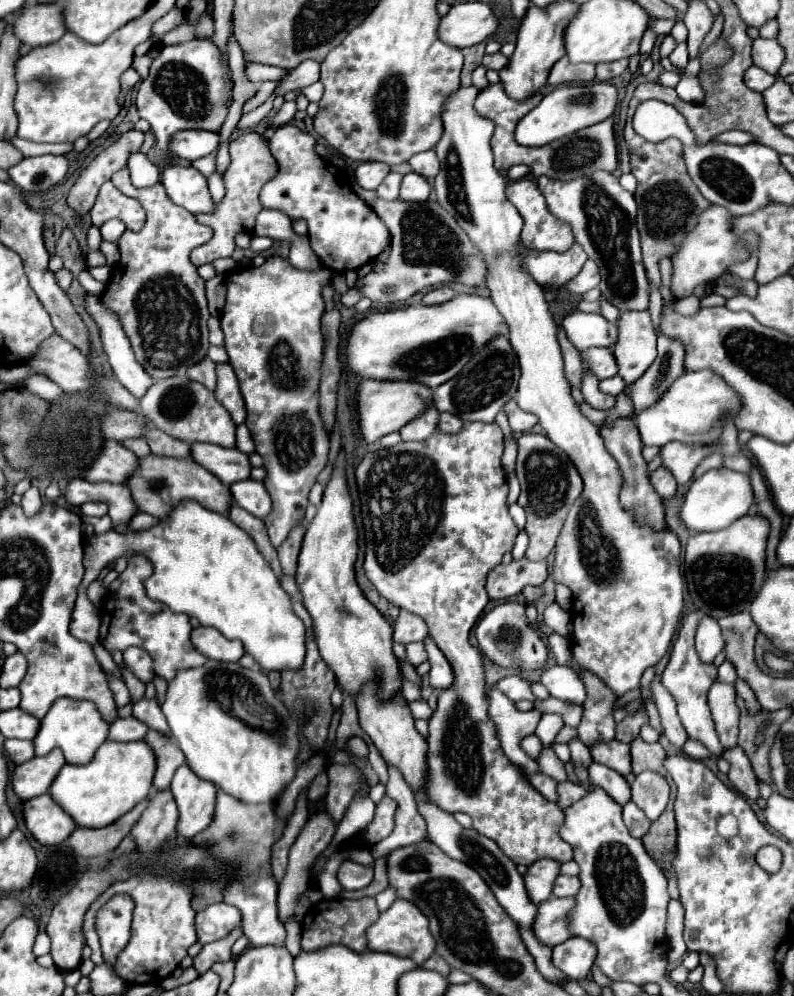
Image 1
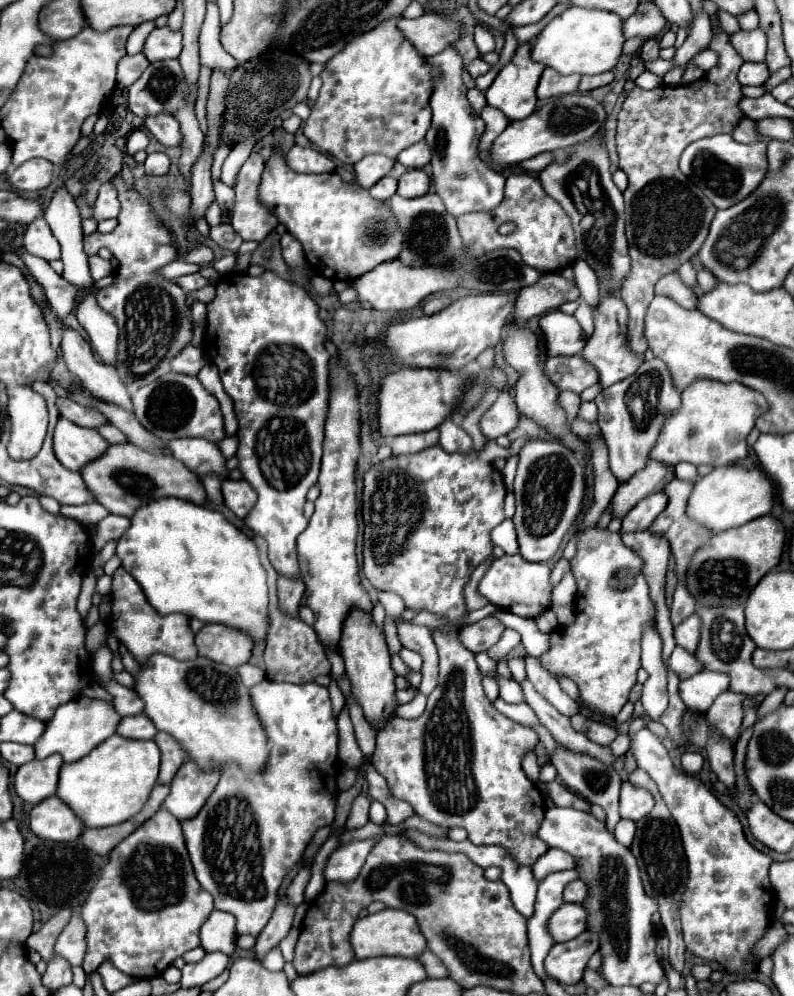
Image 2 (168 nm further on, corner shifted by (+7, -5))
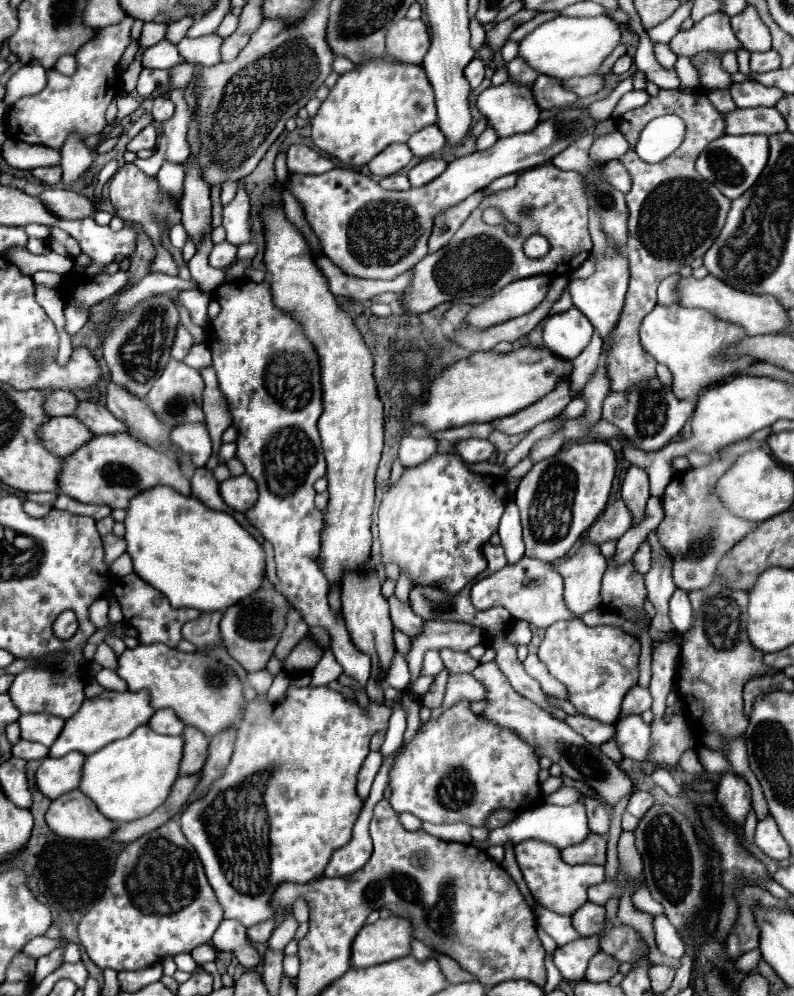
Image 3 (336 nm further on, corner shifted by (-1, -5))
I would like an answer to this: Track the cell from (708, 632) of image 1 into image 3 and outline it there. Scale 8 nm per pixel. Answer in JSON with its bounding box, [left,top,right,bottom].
[670,589,692,633]

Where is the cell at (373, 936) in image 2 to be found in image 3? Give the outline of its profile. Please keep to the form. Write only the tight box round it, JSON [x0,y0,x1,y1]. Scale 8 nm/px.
[352,917,412,967]

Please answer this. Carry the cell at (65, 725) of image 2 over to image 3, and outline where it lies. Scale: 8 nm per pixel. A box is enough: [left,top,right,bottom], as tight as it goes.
[50,691,154,757]

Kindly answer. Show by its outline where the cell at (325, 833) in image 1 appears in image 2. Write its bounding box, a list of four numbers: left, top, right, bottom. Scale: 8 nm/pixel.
[254,895,296,959]

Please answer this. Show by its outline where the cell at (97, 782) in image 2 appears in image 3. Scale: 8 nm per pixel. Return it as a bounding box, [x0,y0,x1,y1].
[80,725,184,823]

